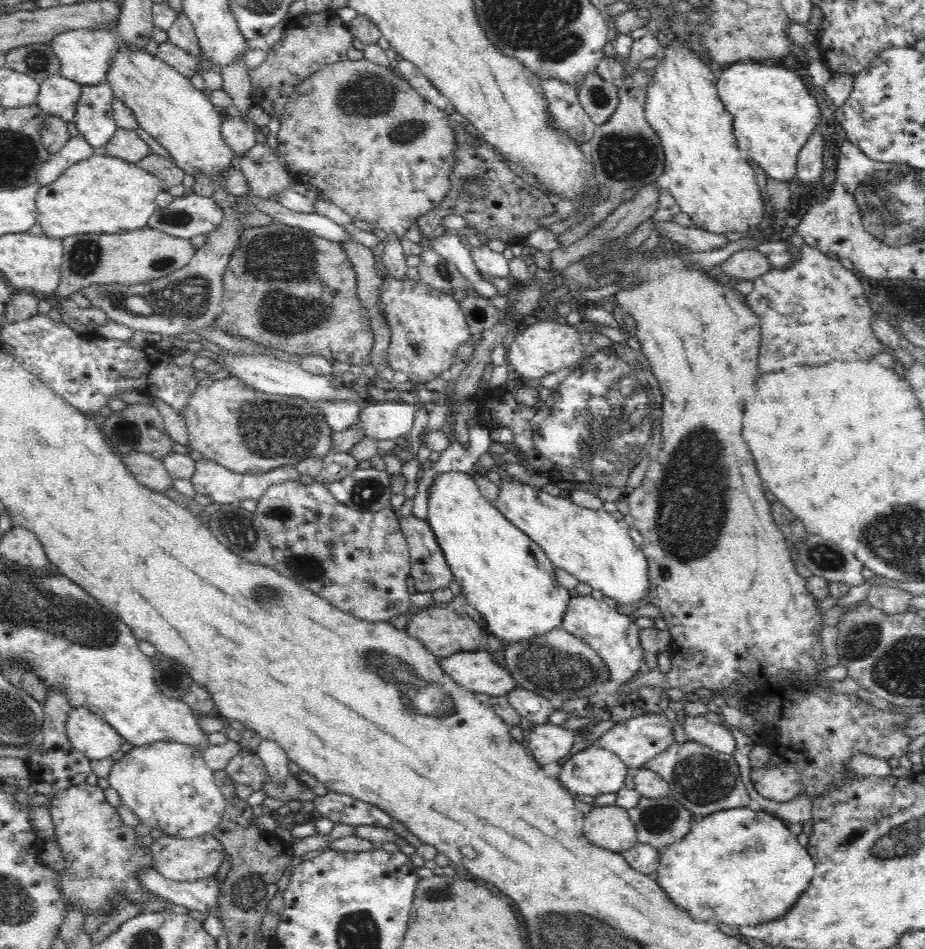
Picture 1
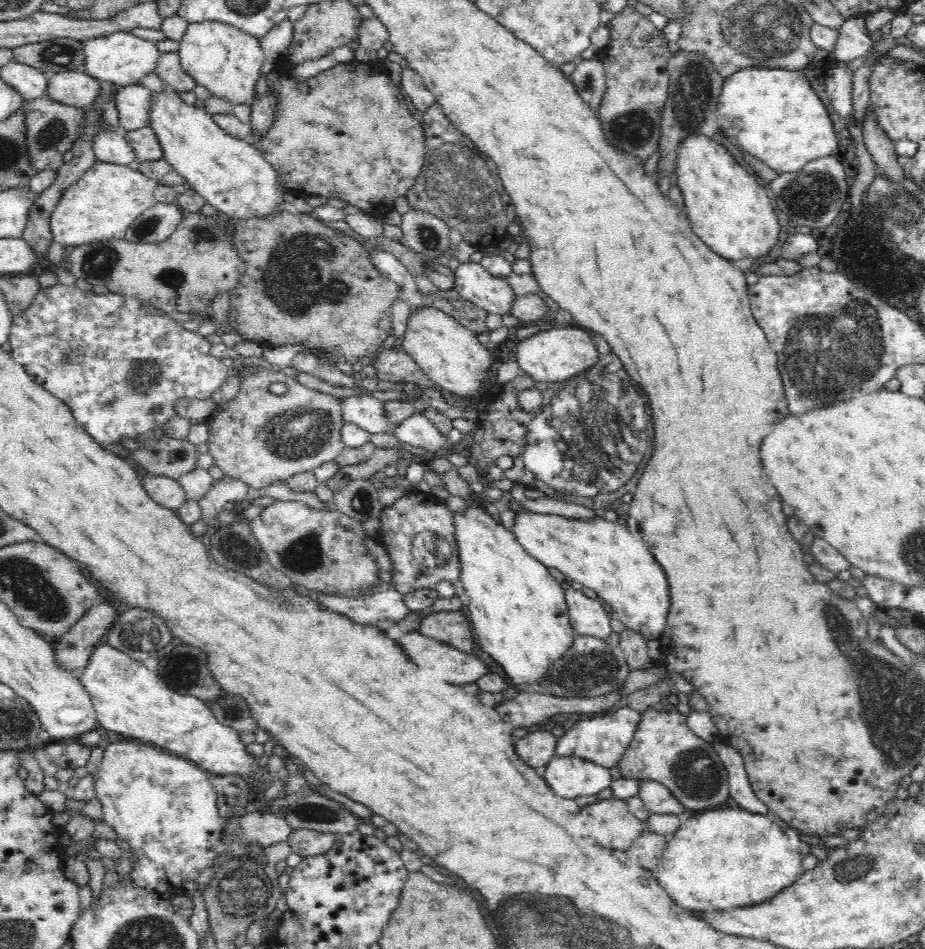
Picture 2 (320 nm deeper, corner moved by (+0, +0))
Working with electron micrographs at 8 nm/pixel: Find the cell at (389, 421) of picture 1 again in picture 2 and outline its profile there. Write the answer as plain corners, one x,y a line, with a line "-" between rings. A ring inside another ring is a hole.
414,412
395,426
394,435
402,443
420,447
429,453
442,453
450,448
448,437
424,413

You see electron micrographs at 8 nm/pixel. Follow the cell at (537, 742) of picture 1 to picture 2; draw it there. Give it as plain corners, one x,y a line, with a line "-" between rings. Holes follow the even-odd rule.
534,731
527,733
515,742
518,756
532,768
546,766
556,756
557,738
550,731

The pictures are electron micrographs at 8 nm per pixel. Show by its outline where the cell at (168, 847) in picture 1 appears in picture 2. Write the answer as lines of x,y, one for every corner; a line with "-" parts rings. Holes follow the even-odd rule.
266,808
247,813
239,820
239,838
262,847
284,842
294,830
282,817
275,816

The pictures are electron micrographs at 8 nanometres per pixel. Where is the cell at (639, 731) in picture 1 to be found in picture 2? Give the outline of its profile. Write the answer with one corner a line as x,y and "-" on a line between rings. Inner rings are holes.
619,708
603,717
581,720
560,738
557,738
555,754
558,757
577,756
606,768
612,768
627,751
632,742
641,712
633,708

